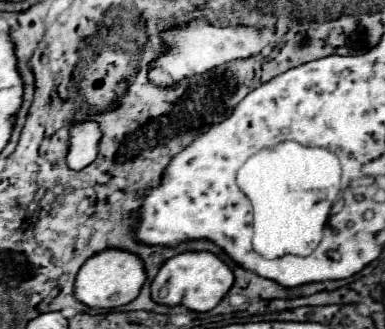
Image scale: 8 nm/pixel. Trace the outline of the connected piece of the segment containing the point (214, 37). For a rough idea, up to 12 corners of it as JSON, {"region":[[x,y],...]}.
{"region":[[169,29],[169,51],[149,77],[171,85],[221,63],[257,55],[269,31]]}

